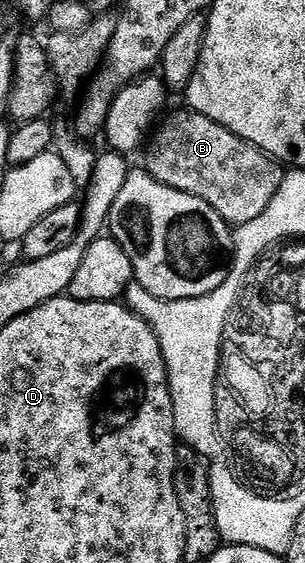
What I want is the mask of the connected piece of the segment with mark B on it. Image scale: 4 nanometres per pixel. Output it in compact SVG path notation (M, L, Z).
M193 111L174 113L158 129L154 138L149 138L148 148L145 150L146 162L144 168L160 183L173 189L184 191L188 195L196 195L204 199L204 203L212 206L231 226L237 227L244 223L252 223L256 215L264 215L264 207L272 203L276 191L280 191L280 183L284 176L284 169L264 151L257 149L252 143L240 139L240 135L233 133L228 127L208 119L204 115Z

